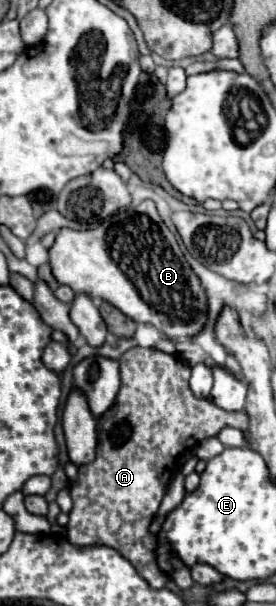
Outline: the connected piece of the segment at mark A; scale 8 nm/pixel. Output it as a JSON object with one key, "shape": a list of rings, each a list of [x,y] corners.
{"shape":[[[135,346],[119,358],[119,366],[121,388],[117,400],[101,414],[97,424],[97,458],[79,468],[79,478],[69,488],[73,510],[69,512],[67,534],[69,542],[79,548],[109,546],[117,550],[151,588],[159,590],[169,576],[155,562],[157,538],[147,528],[169,482],[175,478],[175,460],[187,448],[187,442],[193,446],[217,436],[225,426],[239,428],[247,436],[247,414],[219,410],[209,398],[195,398],[189,390],[191,366],[177,356]]]}

